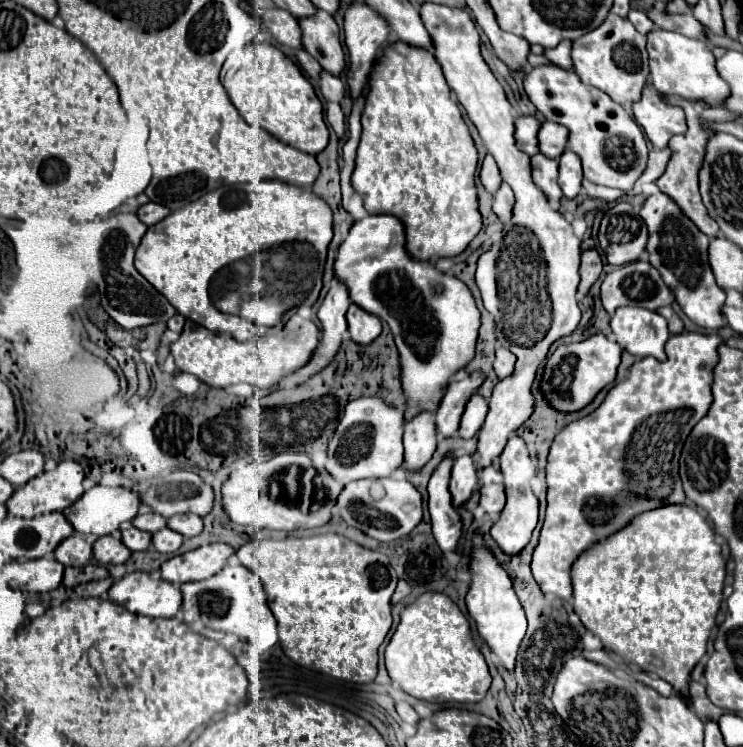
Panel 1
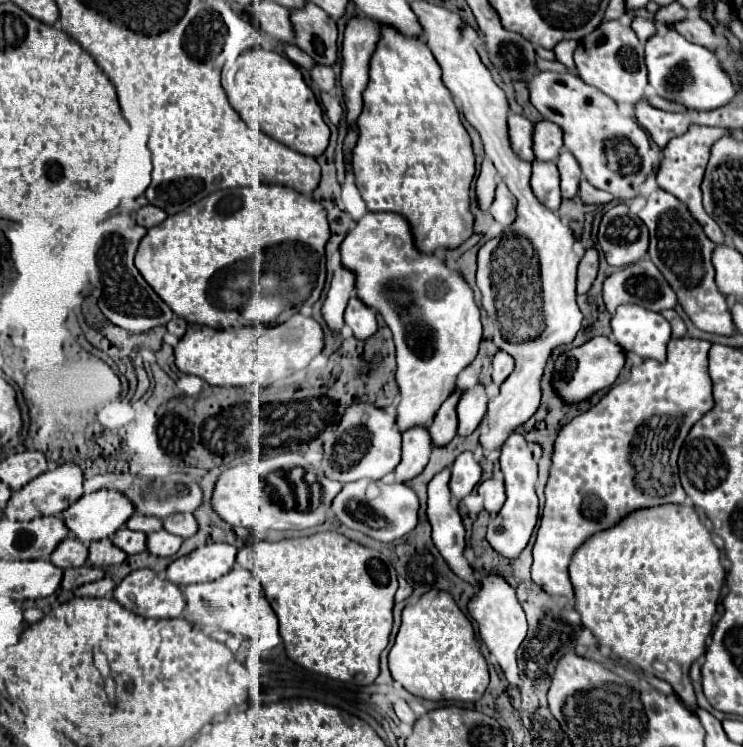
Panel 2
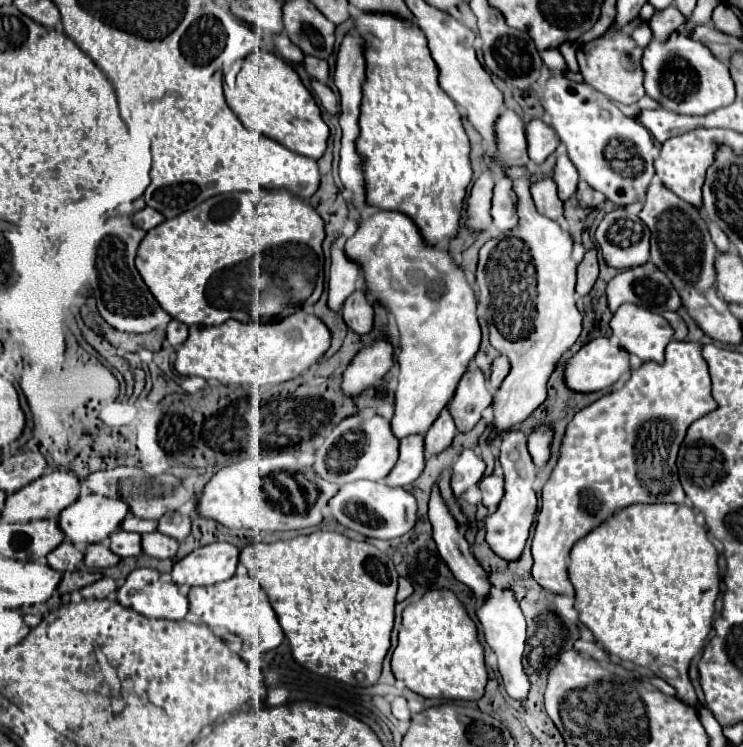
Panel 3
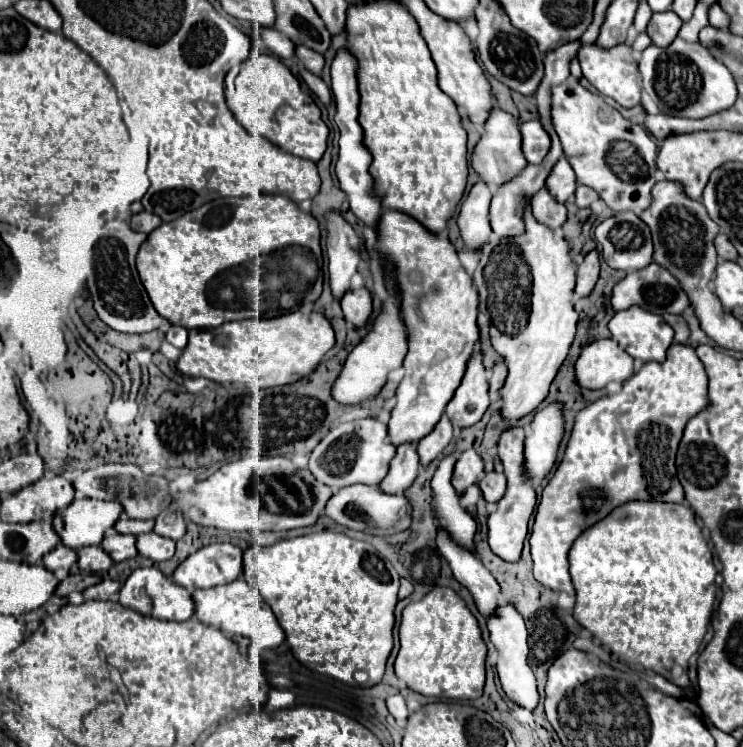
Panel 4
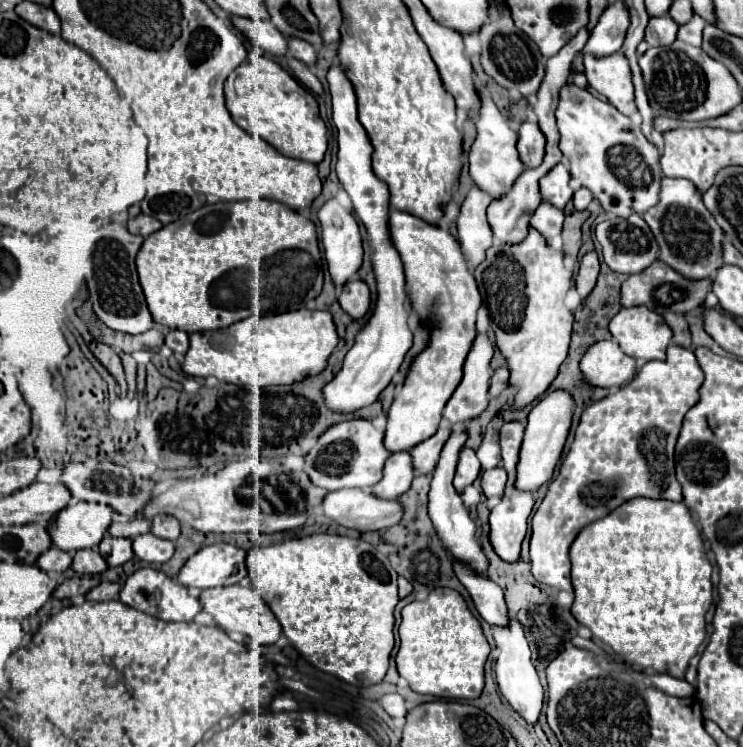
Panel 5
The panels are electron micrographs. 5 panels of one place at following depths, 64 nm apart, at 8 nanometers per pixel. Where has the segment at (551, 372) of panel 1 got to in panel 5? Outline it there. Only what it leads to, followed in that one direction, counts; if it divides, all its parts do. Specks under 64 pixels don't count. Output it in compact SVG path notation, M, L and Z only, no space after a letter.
M616 340L592 344L580 360L580 372L590 386L624 386L636 374L634 358L626 356Z

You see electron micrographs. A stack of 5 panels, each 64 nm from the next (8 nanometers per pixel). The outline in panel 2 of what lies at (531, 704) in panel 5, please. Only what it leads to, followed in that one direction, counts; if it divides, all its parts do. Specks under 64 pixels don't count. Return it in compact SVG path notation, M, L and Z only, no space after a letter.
M494 572L486 574L486 578L480 580L478 592L468 602L468 612L478 622L480 640L496 656L496 660L498 660L500 668L504 670L508 682L510 684L520 684L516 650L520 648L522 640L526 638L526 616L524 616L524 610L522 610L518 598L516 598L514 588L500 574L494 574Z

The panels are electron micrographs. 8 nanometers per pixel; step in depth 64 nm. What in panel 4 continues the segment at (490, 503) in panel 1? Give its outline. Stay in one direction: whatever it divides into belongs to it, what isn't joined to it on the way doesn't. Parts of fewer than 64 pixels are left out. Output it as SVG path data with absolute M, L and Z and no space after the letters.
M490 472L490 474L482 474L478 480L478 486L484 494L484 500L490 502L498 502L504 496L506 490L506 476L498 474L498 472Z

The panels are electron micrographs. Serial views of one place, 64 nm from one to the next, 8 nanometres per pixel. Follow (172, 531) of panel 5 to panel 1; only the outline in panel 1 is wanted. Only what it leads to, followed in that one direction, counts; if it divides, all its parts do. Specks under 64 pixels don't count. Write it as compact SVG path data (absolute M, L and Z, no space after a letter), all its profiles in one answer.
M176 514L168 520L168 526L176 532L180 532L182 536L190 538L190 536L198 536L204 528L204 522L200 516L196 514Z

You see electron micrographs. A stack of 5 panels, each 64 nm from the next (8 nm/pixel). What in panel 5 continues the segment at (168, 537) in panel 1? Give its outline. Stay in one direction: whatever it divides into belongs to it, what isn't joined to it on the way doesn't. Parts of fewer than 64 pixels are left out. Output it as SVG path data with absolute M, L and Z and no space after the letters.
M142 534L134 538L134 554L150 564L164 564L174 556L174 542L156 538L154 534Z

